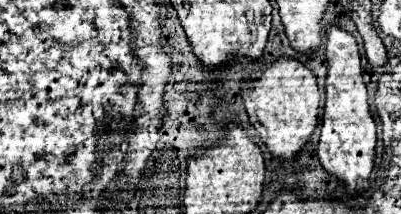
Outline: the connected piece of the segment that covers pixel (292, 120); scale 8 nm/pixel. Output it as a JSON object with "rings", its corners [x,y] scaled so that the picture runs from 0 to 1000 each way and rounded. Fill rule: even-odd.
{"rings":[[[721,262],[681,280],[646,364],[606,374],[601,458],[626,579],[681,729],[736,738],[756,673],[771,664],[796,542],[796,402],[786,346],[751,280]]]}

